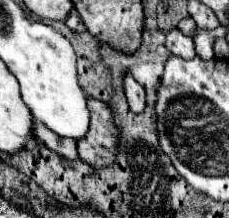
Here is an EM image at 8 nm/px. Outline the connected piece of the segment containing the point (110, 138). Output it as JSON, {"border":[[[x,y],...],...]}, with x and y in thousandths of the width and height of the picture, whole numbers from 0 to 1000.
{"border":[[[389,450],[389,505],[397,505],[397,587],[380,633],[336,651],[336,688],[362,743],[432,780],[502,743],[528,615],[493,560],[493,523],[467,477]]]}

